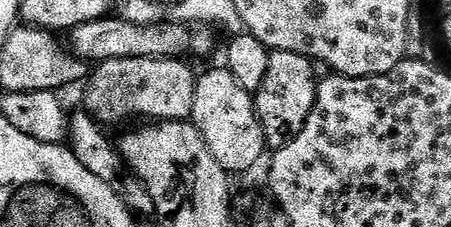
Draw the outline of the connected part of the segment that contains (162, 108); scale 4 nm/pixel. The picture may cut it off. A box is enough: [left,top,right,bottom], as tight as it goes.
[83,56,197,128]

